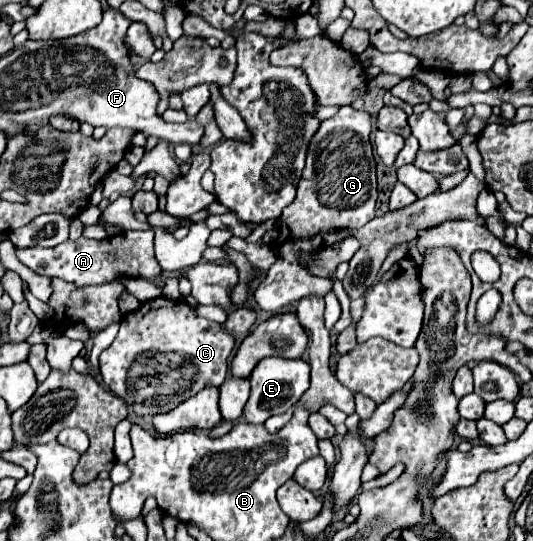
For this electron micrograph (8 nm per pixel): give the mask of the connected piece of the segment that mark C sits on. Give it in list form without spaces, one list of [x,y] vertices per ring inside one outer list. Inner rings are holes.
[[[155,298],[123,316],[115,342],[99,356],[99,370],[103,384],[107,384],[113,394],[119,394],[137,416],[151,416],[163,410],[173,410],[179,402],[197,394],[207,382],[219,386],[227,376],[227,358],[231,356],[233,346],[235,338],[227,334],[221,324],[197,316],[197,310],[187,306],[187,302]]]

